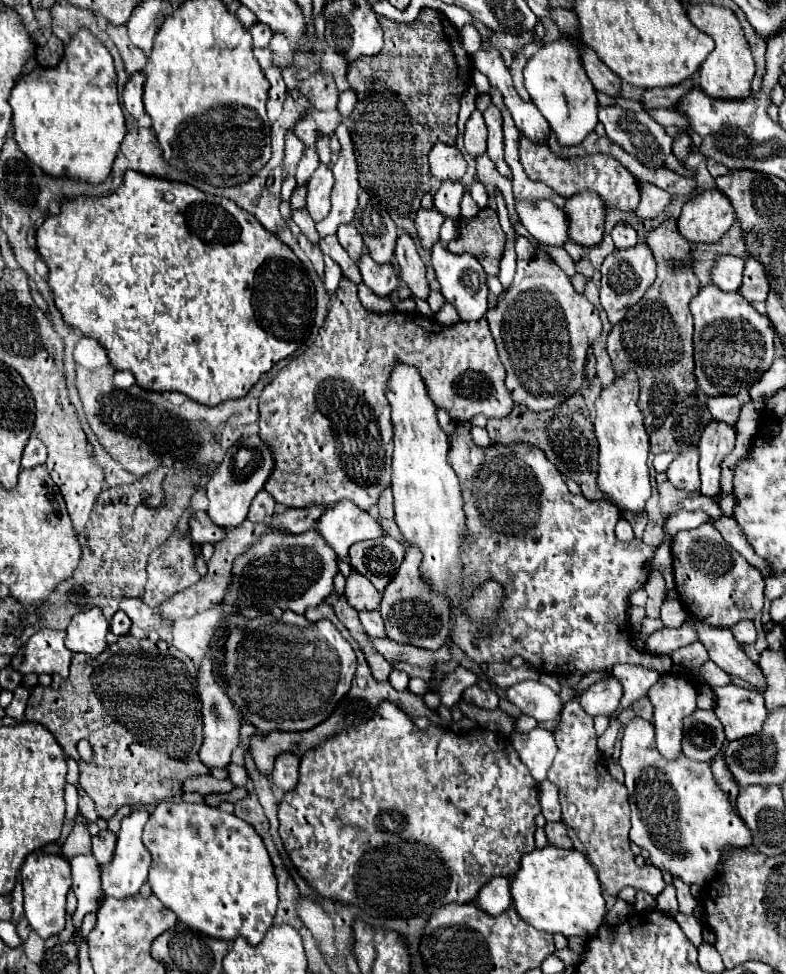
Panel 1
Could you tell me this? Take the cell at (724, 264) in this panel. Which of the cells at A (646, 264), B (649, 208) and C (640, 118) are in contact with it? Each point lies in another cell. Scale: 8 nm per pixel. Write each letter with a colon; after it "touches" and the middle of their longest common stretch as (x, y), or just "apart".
A: apart
B: apart
C: apart

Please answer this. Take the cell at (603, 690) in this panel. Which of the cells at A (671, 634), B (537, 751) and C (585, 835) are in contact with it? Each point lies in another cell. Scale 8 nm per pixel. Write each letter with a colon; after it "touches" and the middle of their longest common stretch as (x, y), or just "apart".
A: apart
B: apart
C: touches (582, 707)

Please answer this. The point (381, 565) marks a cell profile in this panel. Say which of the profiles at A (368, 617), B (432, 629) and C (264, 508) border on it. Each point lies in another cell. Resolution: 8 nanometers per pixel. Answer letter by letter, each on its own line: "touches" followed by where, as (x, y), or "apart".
A: apart
B: touches (396, 571)
C: apart

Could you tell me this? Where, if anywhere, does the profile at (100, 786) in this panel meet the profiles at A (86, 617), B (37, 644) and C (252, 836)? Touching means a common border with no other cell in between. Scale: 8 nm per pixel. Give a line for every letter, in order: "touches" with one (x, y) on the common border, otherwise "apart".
A: touches (89, 654)
B: touches (69, 666)
C: touches (163, 800)

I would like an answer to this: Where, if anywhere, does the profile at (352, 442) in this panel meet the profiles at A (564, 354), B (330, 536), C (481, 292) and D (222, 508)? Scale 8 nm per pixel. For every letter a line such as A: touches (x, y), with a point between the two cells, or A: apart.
A: touches (499, 360)
B: touches (351, 501)
C: touches (472, 321)
D: touches (266, 445)

